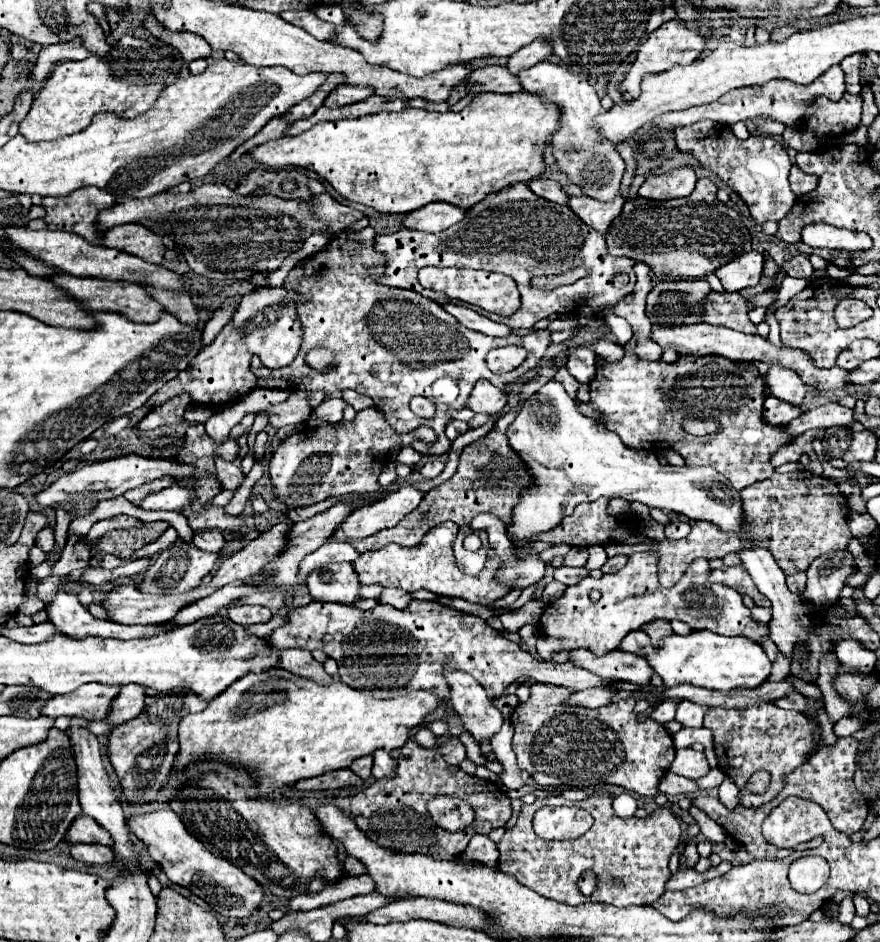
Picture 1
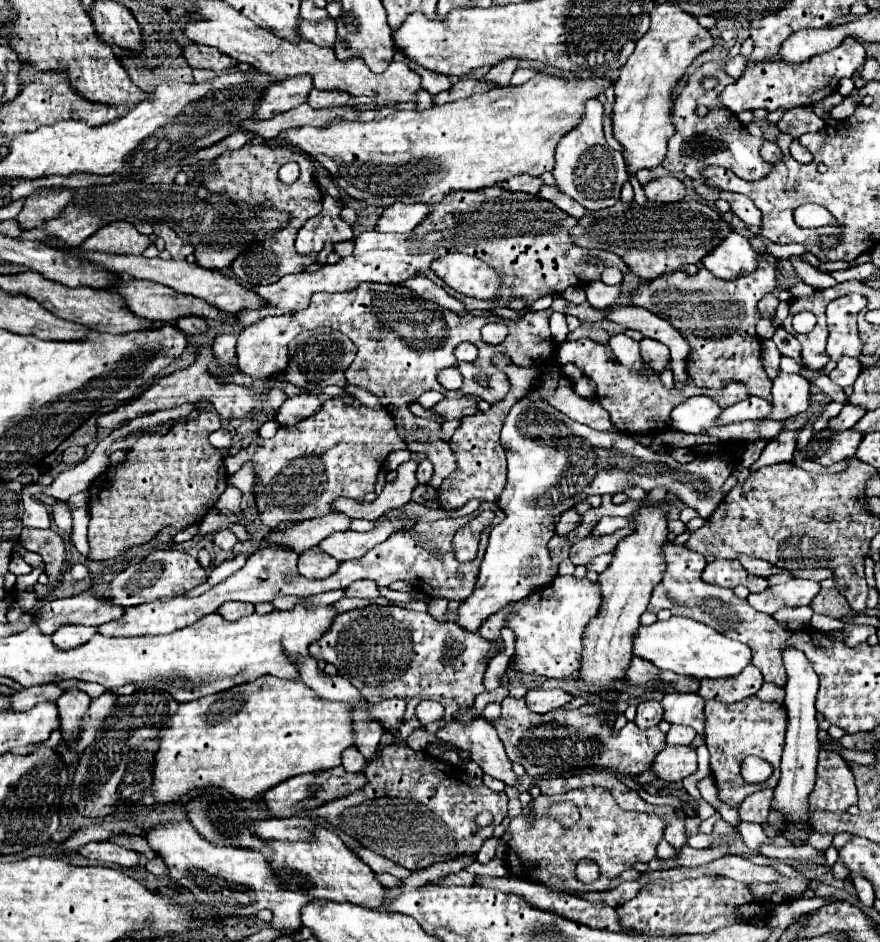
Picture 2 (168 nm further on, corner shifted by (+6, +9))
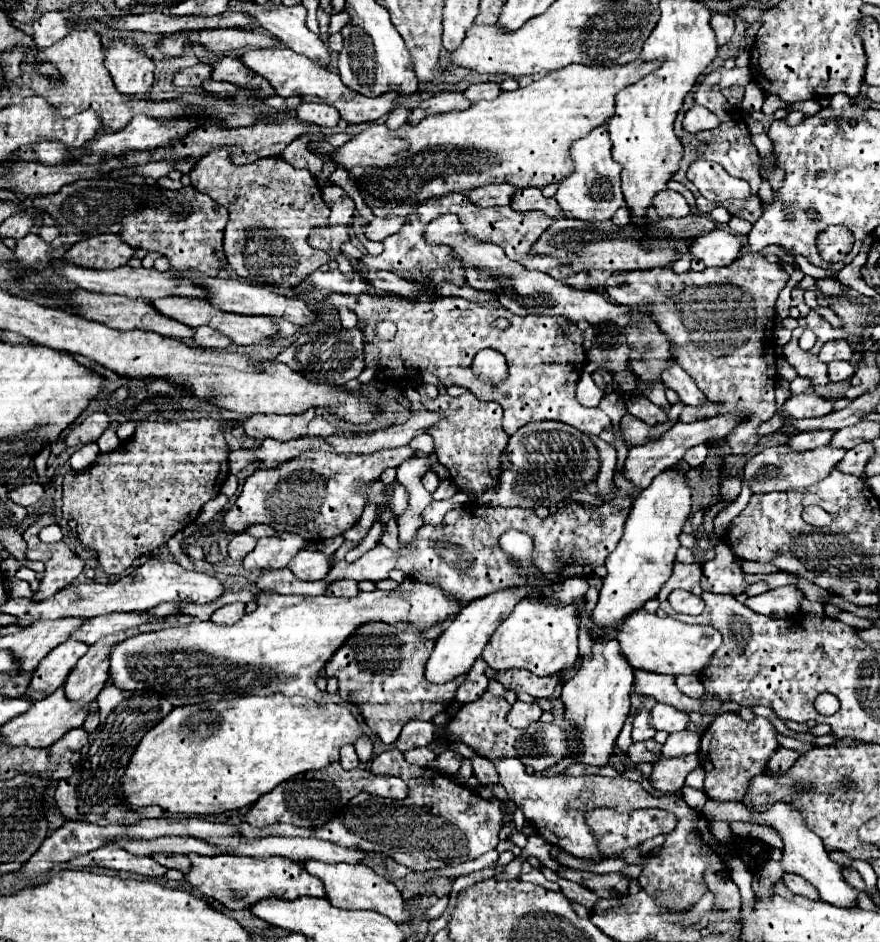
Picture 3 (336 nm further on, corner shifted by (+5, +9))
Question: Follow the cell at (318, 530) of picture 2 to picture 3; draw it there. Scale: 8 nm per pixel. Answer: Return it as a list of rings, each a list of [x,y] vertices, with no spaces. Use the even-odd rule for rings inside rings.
[[[276,533],[272,537],[258,539],[256,547],[244,557],[244,567],[248,571],[260,569],[282,569],[290,563],[290,559],[304,549],[308,541],[298,533]]]

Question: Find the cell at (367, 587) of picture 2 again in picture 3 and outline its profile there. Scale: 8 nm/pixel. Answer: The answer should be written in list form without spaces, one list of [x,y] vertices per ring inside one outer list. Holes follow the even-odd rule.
[[[342,579],[342,583],[332,583],[328,595],[330,597],[356,597],[360,593],[358,583],[350,583],[346,579]]]

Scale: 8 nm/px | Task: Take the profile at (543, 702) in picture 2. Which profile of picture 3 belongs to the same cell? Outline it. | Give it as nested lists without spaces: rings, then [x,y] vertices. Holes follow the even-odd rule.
[[[516,701],[510,709],[510,725],[514,727],[528,727],[530,723],[538,721],[540,715],[544,713],[544,709],[538,703],[524,703],[524,701]]]

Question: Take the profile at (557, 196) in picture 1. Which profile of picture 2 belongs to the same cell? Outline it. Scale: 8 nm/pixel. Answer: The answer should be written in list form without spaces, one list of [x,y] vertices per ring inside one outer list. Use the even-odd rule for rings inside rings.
[[[517,175],[517,177],[511,177],[507,181],[501,181],[501,189],[505,191],[523,191],[523,193],[531,193],[531,195],[537,195],[539,193],[539,187],[541,187],[541,177],[529,177],[529,175]]]

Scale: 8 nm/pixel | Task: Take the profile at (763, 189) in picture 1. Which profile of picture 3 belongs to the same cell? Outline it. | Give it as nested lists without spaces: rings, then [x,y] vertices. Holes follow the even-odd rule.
[[[718,67],[718,69],[714,69],[712,73],[708,73],[708,75],[702,79],[702,83],[698,83],[698,85],[694,87],[692,97],[688,97],[688,99],[692,99],[692,103],[702,103],[704,107],[708,107],[708,109],[720,119],[720,127],[718,127],[718,129],[712,129],[712,131],[688,133],[688,131],[680,131],[680,117],[676,119],[674,131],[676,131],[678,139],[680,139],[680,143],[684,145],[684,157],[682,157],[680,167],[678,167],[678,171],[674,173],[672,179],[684,183],[684,185],[694,193],[694,197],[696,197],[696,207],[698,207],[702,213],[710,213],[716,205],[722,205],[722,207],[728,209],[730,215],[738,215],[738,217],[742,217],[742,219],[746,219],[746,221],[750,221],[750,223],[756,223],[756,221],[760,219],[760,215],[762,215],[762,203],[760,203],[760,199],[758,199],[760,157],[758,157],[758,151],[756,151],[756,147],[754,147],[754,143],[752,143],[752,139],[750,139],[750,131],[746,124],[746,119],[744,119],[744,115],[742,115],[742,111],[736,109],[736,107],[732,107],[732,105],[726,101],[726,97],[716,89],[718,85],[722,85],[722,87],[732,87],[732,85],[748,85],[748,83],[750,83],[750,69],[748,69],[748,67],[744,67],[744,69],[738,69],[738,67],[734,67],[734,69],[720,69],[720,67]],[[698,159],[716,161],[716,163],[720,163],[732,177],[740,177],[740,179],[748,181],[750,187],[752,187],[752,197],[746,199],[746,201],[724,201],[724,203],[710,203],[708,199],[704,199],[704,197],[698,193],[698,189],[686,179],[686,169],[690,167],[690,163],[694,163],[694,161],[698,161]]]

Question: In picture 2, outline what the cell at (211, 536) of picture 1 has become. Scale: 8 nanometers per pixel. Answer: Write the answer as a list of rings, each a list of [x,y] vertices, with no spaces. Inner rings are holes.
[[[223,529],[223,531],[215,533],[213,543],[215,543],[215,545],[219,545],[223,551],[229,551],[229,549],[233,549],[233,545],[237,543],[237,537],[235,537],[229,529]]]

